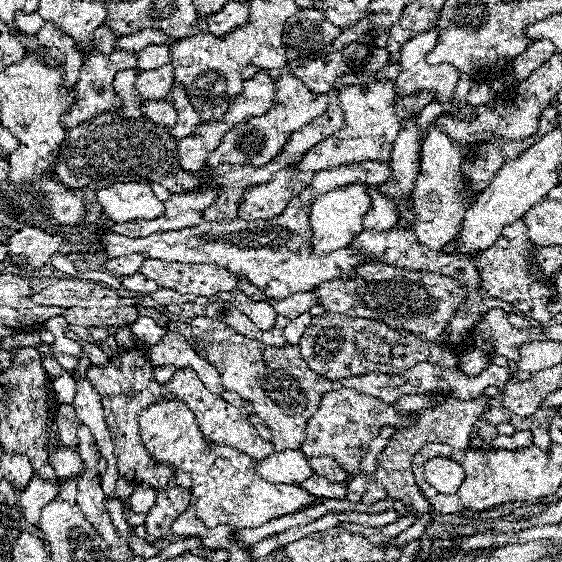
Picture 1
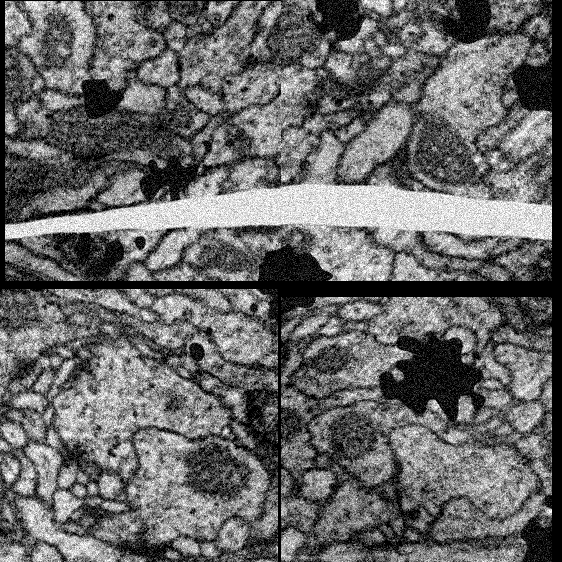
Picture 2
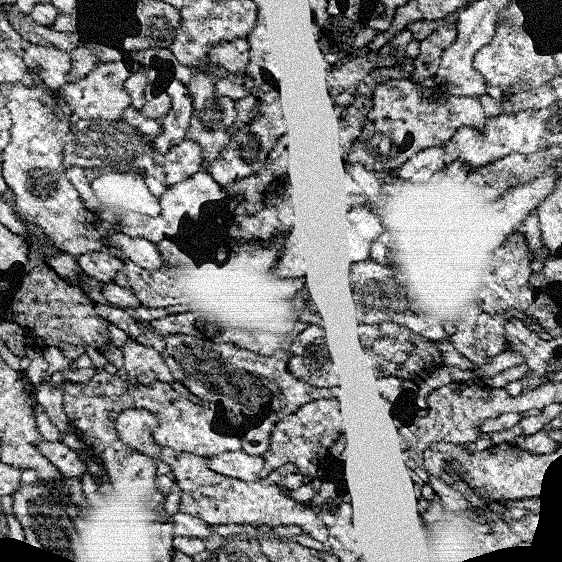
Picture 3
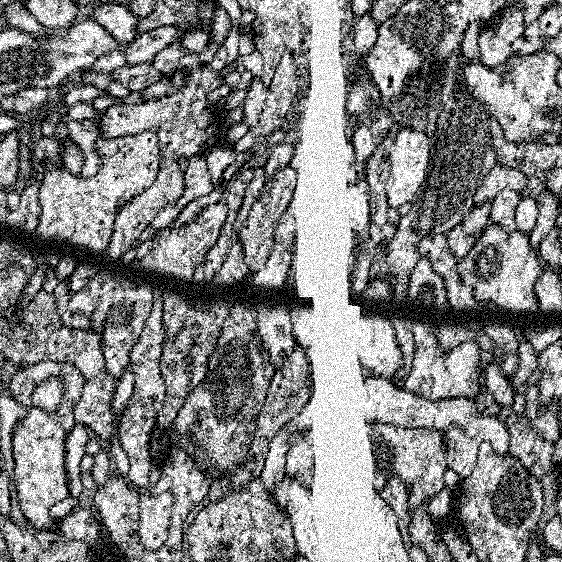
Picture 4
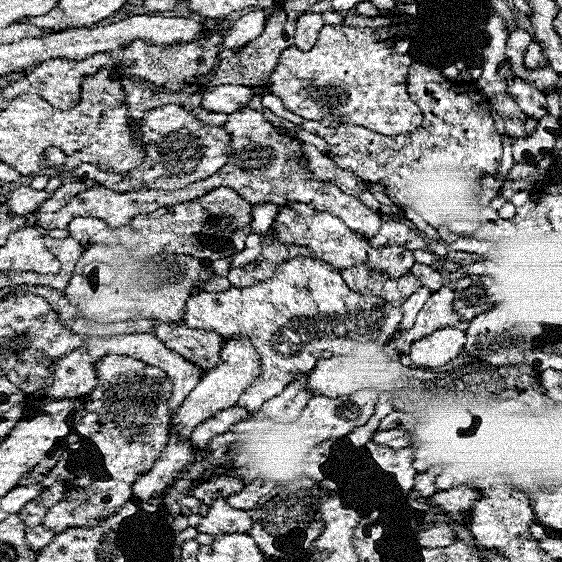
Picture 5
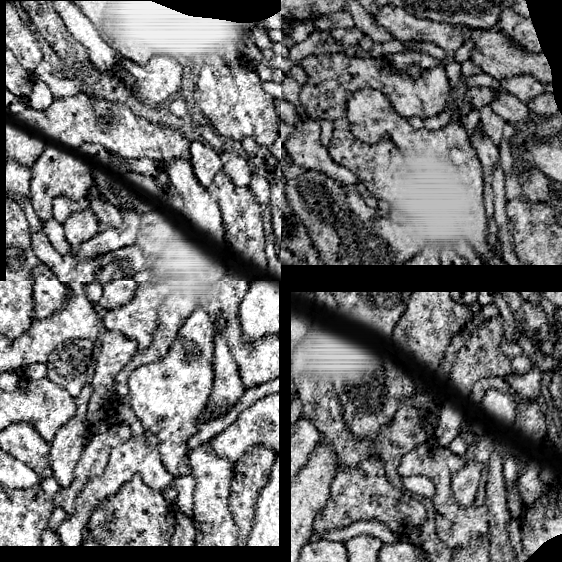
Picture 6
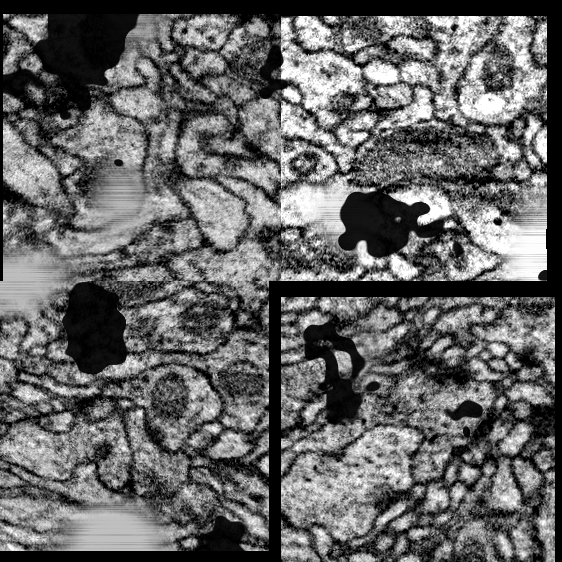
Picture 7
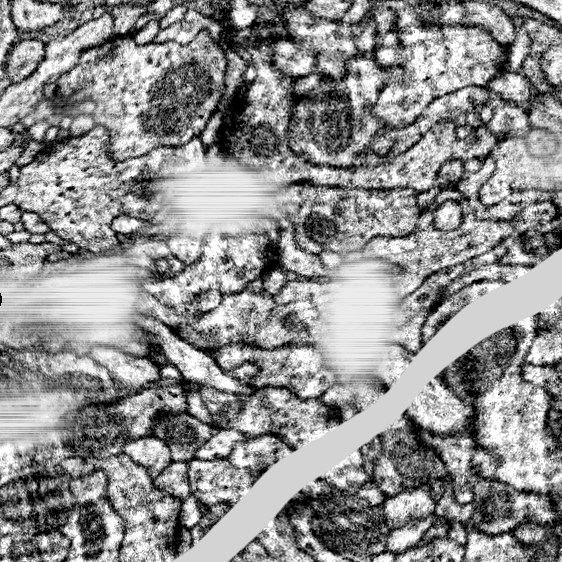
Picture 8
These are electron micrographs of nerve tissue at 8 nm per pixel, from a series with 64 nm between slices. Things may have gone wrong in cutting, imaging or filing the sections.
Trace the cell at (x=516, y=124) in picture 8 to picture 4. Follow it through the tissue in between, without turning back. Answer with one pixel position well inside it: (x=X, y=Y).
(x=100, y=470)

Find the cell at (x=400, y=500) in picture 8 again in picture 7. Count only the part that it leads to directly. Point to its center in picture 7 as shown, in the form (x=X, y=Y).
(x=197, y=65)

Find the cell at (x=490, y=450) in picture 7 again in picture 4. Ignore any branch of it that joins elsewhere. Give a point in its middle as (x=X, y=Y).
(x=8, y=62)

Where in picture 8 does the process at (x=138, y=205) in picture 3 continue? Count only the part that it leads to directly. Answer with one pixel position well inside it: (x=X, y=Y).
(x=129, y=369)

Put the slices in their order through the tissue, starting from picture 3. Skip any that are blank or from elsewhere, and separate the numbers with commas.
3, 6, 1, 4, 7, 5, 2, 8

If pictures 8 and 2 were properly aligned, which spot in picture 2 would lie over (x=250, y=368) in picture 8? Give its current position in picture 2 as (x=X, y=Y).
(x=254, y=179)

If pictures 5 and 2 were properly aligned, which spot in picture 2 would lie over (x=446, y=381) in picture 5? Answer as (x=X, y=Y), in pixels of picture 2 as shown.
(x=126, y=149)

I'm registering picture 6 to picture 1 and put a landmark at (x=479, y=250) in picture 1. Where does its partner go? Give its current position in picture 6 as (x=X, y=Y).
(x=327, y=487)

